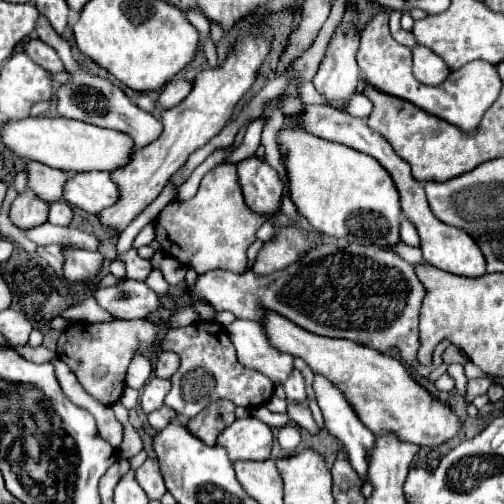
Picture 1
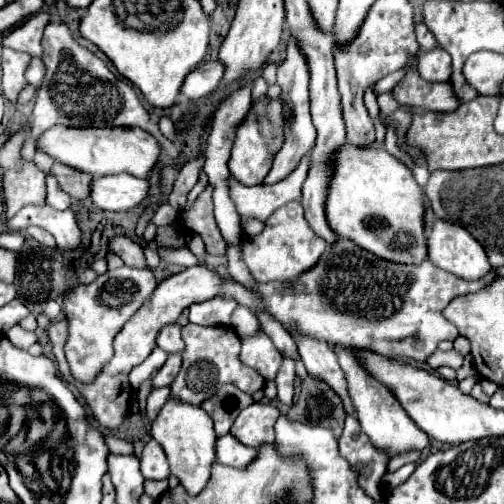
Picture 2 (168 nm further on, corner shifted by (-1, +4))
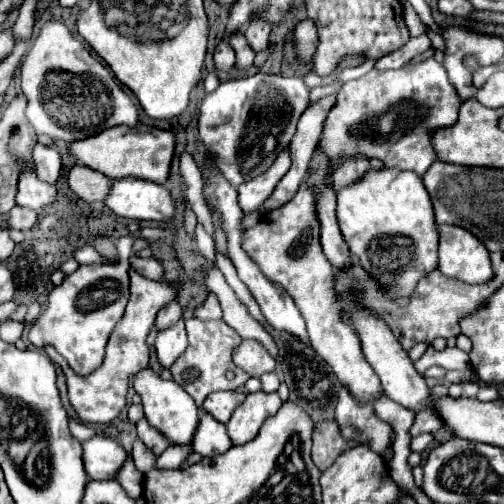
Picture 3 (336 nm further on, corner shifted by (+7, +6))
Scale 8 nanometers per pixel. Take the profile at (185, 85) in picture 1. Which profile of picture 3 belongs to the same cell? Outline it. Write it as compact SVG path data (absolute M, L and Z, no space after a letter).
M222 40L222 42L216 46L214 62L216 62L216 70L228 72L230 68L234 68L234 64L236 64L236 52L234 52L234 48L232 48L226 40Z

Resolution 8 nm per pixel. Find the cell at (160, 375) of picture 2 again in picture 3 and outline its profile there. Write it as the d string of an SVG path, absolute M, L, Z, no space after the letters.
M180 318L176 324L168 326L166 330L160 330L156 336L156 352L158 360L164 368L170 368L174 360L186 350L186 330L184 330L184 318Z

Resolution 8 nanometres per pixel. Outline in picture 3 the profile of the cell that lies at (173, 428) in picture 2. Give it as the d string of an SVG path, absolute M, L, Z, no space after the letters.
M146 366L134 376L134 390L142 398L144 414L148 416L146 420L154 428L164 432L164 436L168 436L176 444L192 442L192 432L196 430L196 424L200 420L200 410L196 408L194 400L184 392L184 388L180 388L174 380L162 380L150 366Z

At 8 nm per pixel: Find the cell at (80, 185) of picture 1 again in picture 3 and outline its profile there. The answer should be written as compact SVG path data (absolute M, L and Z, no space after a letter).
M136 178L116 180L106 206L122 218L148 222L170 222L176 212L176 202L164 186Z

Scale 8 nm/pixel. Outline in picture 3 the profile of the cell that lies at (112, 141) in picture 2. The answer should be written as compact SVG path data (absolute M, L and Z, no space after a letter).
M138 124L134 128L128 128L128 126L108 128L96 136L76 142L70 150L78 158L78 162L82 162L88 168L100 170L106 176L112 176L114 180L134 176L134 178L156 182L156 184L164 184L170 174L174 148L176 148L176 140L170 130Z

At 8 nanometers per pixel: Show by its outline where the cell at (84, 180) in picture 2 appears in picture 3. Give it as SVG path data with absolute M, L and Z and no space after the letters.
M80 164L70 170L68 186L78 198L82 198L86 202L104 202L104 198L110 192L112 180L108 176L104 176L102 172Z

